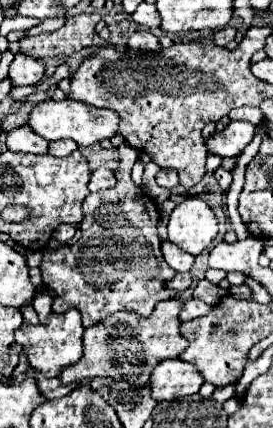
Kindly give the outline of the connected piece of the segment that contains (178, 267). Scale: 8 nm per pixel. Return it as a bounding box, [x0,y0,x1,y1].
[162,241,196,271]

